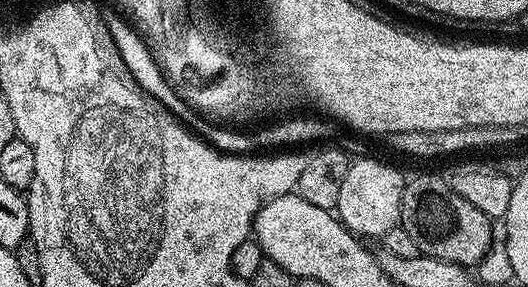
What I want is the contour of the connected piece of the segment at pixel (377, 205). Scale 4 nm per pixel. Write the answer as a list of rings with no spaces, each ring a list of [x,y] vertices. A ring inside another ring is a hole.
[[[355,159],[350,165],[348,174],[344,174],[336,215],[344,227],[355,236],[381,238],[384,234],[388,234],[388,230],[399,227],[407,177],[402,176],[400,169],[393,168],[382,160],[366,159]]]

